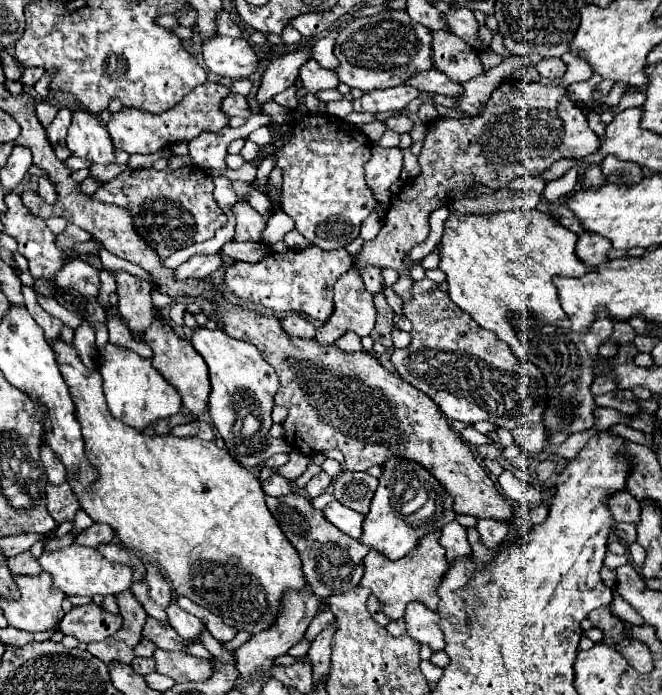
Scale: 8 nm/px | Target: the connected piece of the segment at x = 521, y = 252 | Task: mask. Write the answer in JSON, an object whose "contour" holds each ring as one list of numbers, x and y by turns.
{"contour":[[536,209,524,213,524,211,504,211,504,213,492,213,492,215,450,215,446,221,446,229,444,229,444,237,442,237,442,261,440,261,440,269,446,273,446,283,448,283,448,295,450,299,462,309,466,311,480,327,494,331,516,355,518,361,532,361,532,365,536,365,544,379,546,379,546,387,548,387,548,405,544,409,544,427,550,435,554,433,580,433,580,431,588,431,594,427,594,395,590,391,590,385,594,381,594,367,598,365,598,347,604,345,610,335,612,335,612,317,604,317,604,313,600,313,600,317,596,317,596,325,592,325,592,329,588,329,588,333,582,333,580,337,564,337,564,311,560,307,558,301,558,293,556,293,556,285,554,285,554,277,582,277,584,273,590,273,592,267,584,265,578,257,576,257,576,233,568,231,566,227,562,227,560,223,556,223,550,215,538,213]]}

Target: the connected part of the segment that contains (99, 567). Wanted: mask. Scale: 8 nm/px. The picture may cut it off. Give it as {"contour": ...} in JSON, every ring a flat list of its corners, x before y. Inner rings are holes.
{"contour":[[70,545,54,551,44,551,38,559,42,569,54,577,54,585,66,595,116,595,130,587,132,569,128,565,108,561,98,549,88,549,86,545]]}

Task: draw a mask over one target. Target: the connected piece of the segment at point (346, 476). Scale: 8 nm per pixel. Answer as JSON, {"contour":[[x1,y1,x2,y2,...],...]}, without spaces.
{"contour":[[364,471,362,473,340,473,336,477,334,497,348,509,366,515,370,511,370,501,374,497,376,487,378,487,378,479,370,477]]}

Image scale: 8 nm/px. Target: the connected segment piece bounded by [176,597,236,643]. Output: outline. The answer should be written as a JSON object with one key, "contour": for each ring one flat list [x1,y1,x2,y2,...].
{"contour":[[178,597,176,601,178,601,178,605,180,605,184,611,196,615,196,617,206,625,206,629,212,633,212,637,214,637,216,641,226,643,226,641,232,641,232,639,236,637,236,629,228,627,220,617,216,617,216,615,210,613,208,609,204,609,204,607,192,603,192,601,186,599,186,597]]}

